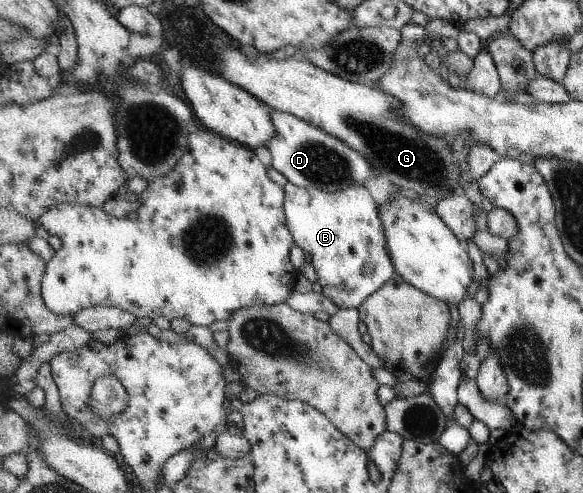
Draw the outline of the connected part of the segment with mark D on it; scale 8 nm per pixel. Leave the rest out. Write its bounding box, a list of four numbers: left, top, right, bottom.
[267,110,376,192]

